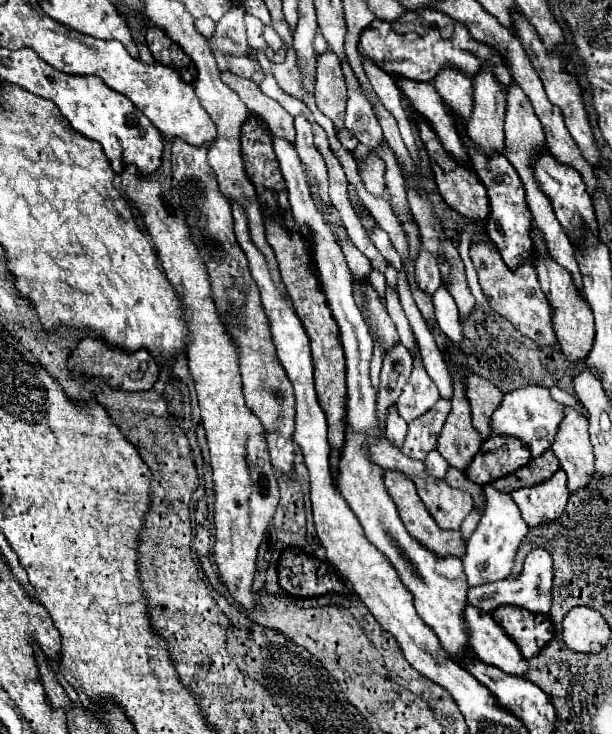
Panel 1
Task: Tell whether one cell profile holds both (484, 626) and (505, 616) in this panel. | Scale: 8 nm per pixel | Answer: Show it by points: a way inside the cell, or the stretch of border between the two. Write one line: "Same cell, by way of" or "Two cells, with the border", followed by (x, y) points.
Two cells, with the border (491, 614), (493, 619), (505, 630), (505, 633), (515, 641), (523, 657), (526, 657), (528, 660)

